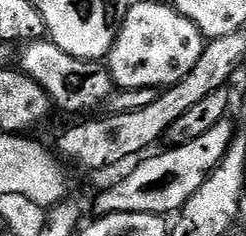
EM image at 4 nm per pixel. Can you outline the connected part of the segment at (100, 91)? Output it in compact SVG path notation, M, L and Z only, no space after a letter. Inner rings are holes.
M52 41L26 43L20 48L19 69L31 81L35 81L49 94L49 102L61 111L70 111L73 117L81 117L93 113L97 106L105 105L115 90L113 75L104 62L96 59L80 59L71 57L71 53L63 53ZM84 111L89 111L85 112Z

